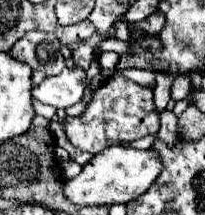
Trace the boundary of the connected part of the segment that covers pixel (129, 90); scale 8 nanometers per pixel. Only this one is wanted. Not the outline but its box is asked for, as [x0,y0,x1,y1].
[64,78,160,154]

